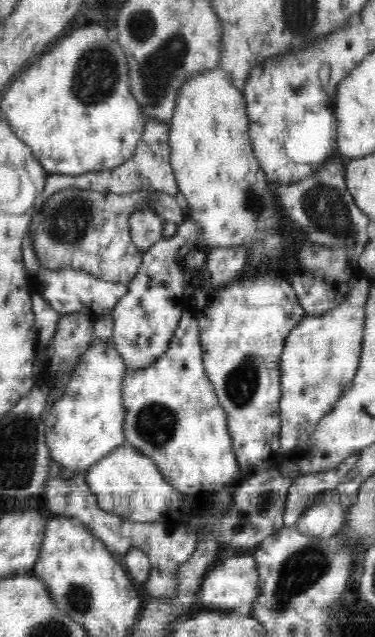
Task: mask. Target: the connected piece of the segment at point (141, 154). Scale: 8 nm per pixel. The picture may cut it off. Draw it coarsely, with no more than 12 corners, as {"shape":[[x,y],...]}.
{"shape":[[146,122],[130,160],[78,176],[50,174],[41,202],[67,188],[177,193],[170,122]]}

